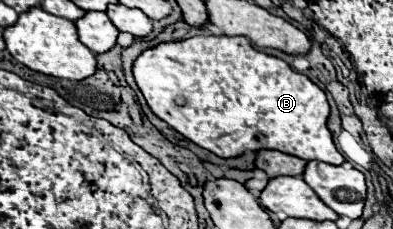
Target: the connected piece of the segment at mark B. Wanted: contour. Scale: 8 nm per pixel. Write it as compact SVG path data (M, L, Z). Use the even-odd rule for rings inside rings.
M199 35L187 41L161 43L155 49L143 51L135 59L133 75L147 105L159 119L191 143L211 151L217 157L229 159L247 151L275 149L303 161L323 161L329 165L341 165L345 161L345 157L335 149L331 131L327 129L331 109L323 89L311 83L305 75L293 71L283 59L253 49L245 37ZM177 95L185 97L183 107L175 103Z

